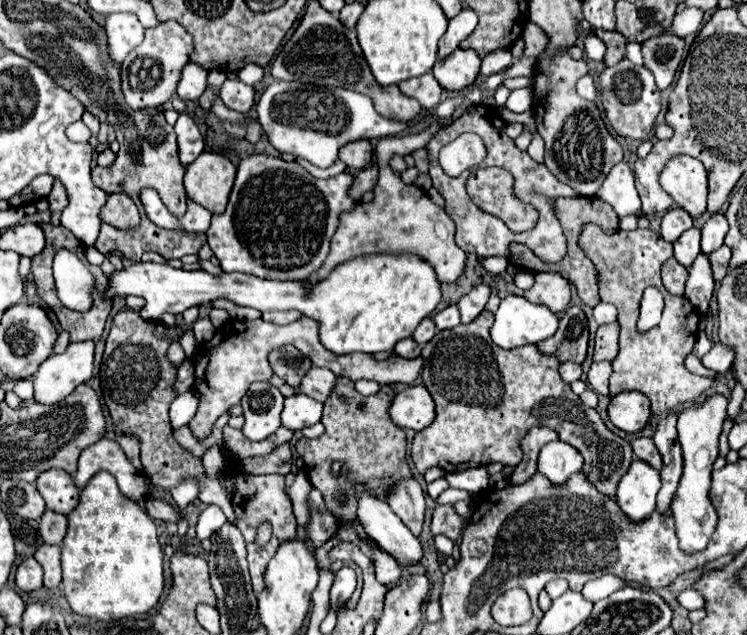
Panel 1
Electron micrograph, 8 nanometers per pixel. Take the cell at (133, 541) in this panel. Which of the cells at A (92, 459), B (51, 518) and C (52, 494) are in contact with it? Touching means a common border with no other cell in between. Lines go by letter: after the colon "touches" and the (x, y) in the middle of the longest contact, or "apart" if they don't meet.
A: touches (116, 483)
B: touches (67, 525)
C: touches (76, 504)

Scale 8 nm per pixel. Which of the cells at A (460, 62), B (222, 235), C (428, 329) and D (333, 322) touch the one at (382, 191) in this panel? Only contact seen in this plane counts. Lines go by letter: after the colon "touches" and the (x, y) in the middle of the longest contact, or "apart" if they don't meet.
A: apart
B: touches (330, 241)
C: apart
D: touches (383, 252)

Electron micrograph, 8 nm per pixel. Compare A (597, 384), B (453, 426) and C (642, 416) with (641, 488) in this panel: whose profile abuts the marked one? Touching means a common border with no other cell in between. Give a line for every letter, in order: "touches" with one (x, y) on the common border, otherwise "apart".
A: apart
B: touches (623, 475)
C: apart

